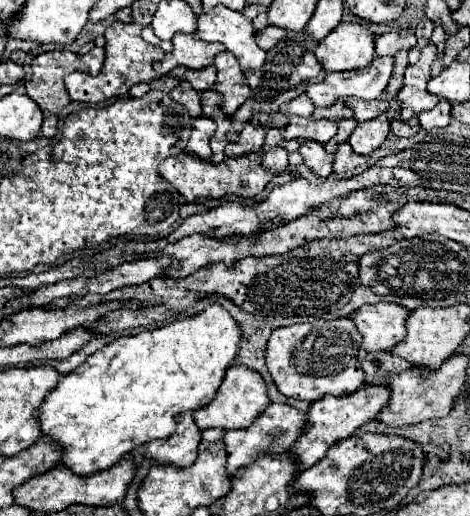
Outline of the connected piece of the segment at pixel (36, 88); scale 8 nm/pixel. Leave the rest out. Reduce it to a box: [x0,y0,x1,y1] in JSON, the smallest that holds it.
[26,48,104,136]

